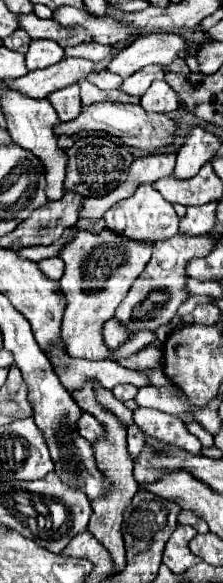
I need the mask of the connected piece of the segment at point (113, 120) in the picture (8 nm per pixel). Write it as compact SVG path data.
M94 103L84 107L82 113L68 123L60 123L56 127L58 135L78 135L82 131L104 131L108 135L120 137L125 146L138 147L144 151L160 149L174 143L178 135L176 123L166 113L146 113L140 105L118 105L118 103Z

